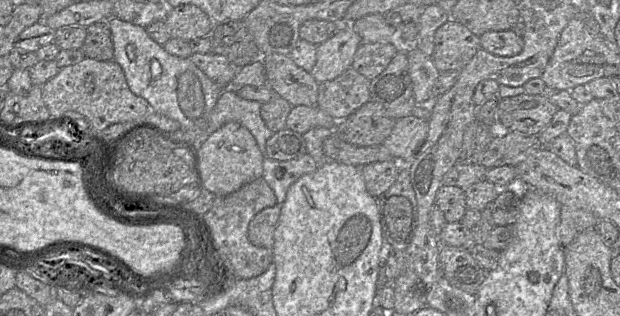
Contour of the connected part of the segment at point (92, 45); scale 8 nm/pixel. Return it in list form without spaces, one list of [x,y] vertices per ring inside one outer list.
[[[98,21],[86,27],[82,51],[88,58],[100,61],[113,60],[114,46],[107,21]]]

